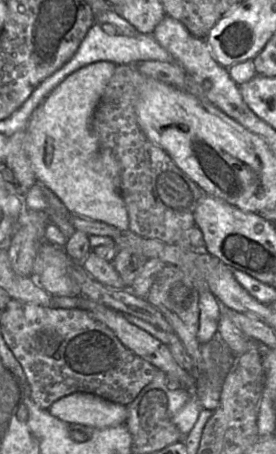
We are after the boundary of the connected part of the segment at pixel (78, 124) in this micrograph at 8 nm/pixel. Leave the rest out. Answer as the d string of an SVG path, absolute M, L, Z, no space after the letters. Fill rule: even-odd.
M99 61L68 75L32 112L26 125L25 151L37 181L46 185L72 215L88 217L122 230L129 230L126 205L120 194L120 165L115 154L103 147L93 128L93 115L116 65Z

